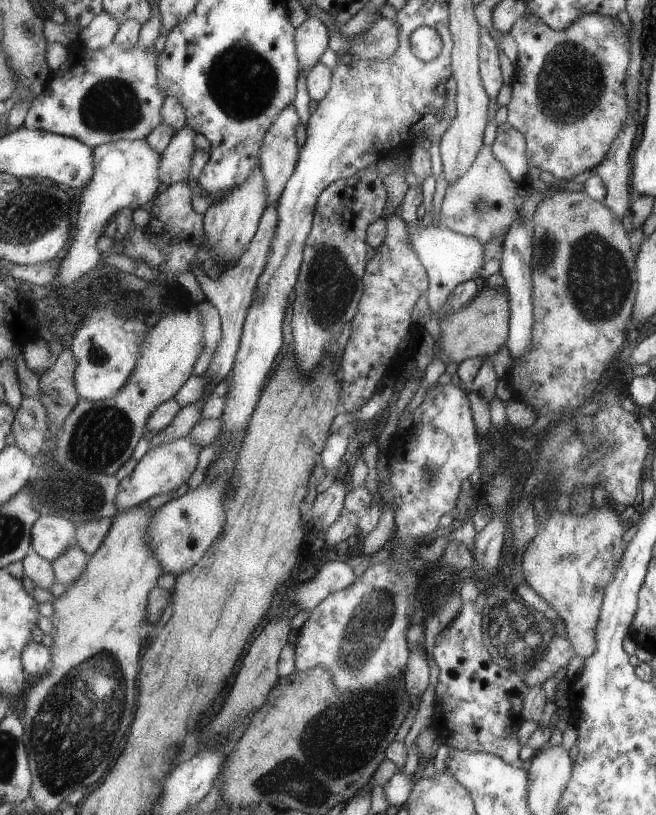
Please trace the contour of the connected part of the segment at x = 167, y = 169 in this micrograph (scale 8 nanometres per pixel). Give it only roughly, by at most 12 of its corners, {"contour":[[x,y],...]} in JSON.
{"contour":[[186,124],[162,154],[167,186],[191,177],[197,131]]}

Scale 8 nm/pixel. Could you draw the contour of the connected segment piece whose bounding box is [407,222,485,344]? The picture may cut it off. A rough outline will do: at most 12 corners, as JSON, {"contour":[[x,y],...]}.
{"contour":[[408,228],[423,261],[429,320],[437,344],[438,312],[460,282],[476,278],[483,242],[451,229]]}

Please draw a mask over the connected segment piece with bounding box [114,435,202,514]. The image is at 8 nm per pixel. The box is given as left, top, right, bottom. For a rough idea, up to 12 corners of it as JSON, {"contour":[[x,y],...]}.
{"contour":[[185,435],[147,450],[120,480],[117,514],[195,474],[201,446]]}

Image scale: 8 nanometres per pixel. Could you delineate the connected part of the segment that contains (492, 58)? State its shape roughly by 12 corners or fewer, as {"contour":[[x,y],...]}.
{"contour":[[485,29],[478,36],[478,71],[495,100],[503,82],[499,48]]}

